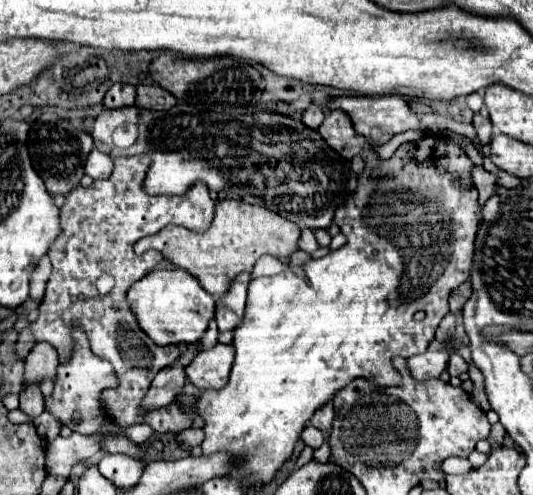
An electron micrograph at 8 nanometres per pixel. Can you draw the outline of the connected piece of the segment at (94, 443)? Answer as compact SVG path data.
M71 433L69 437L57 437L47 445L47 471L49 475L69 475L71 467L83 459L93 457L99 451L101 435Z

